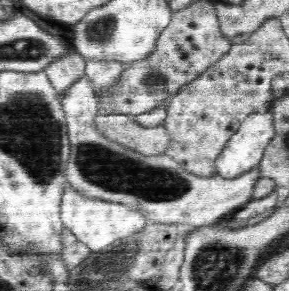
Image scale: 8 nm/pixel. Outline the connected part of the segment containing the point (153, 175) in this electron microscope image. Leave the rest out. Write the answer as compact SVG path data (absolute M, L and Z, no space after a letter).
M80 78L66 92L62 92L60 102L71 144L65 170L69 186L89 198L128 205L140 211L148 221L194 227L217 224L225 214L237 211L250 202L254 186L262 178L256 167L236 178L226 179L220 175L203 178L186 171L165 154L144 156L113 143L94 124L100 114L100 102L86 78Z

